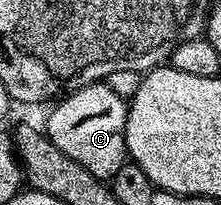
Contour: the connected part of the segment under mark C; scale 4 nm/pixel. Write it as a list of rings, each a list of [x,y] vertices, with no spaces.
[[[99,81],[66,93],[57,104],[49,114],[49,123],[43,126],[44,133],[49,135],[63,156],[71,156],[75,164],[83,164],[91,176],[112,180],[115,172],[119,172],[127,161],[125,125],[129,108],[126,99],[121,99],[109,84]]]

